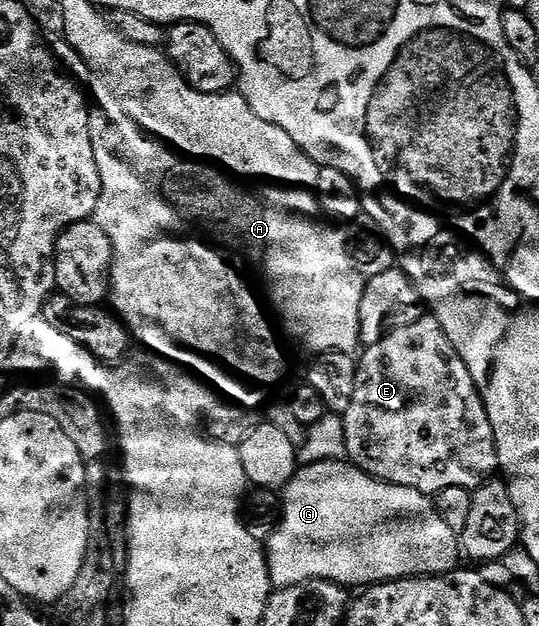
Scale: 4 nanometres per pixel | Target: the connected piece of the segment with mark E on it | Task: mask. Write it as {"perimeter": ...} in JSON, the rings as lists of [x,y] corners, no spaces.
{"perimeter":[[[425,316],[421,320],[417,320],[417,324],[409,324],[405,328],[397,328],[393,332],[389,332],[384,338],[377,340],[377,344],[366,347],[358,355],[355,368],[353,404],[349,404],[349,408],[342,417],[345,428],[347,458],[360,470],[365,471],[372,478],[379,478],[382,482],[392,482],[394,486],[408,486],[428,496],[434,496],[445,488],[453,488],[454,486],[468,488],[482,486],[483,483],[492,481],[499,470],[499,453],[495,443],[495,433],[493,432],[493,424],[487,415],[483,397],[479,395],[479,389],[465,364],[465,360],[461,360],[457,348],[451,343],[449,336],[443,331],[441,324],[434,316]]]}

